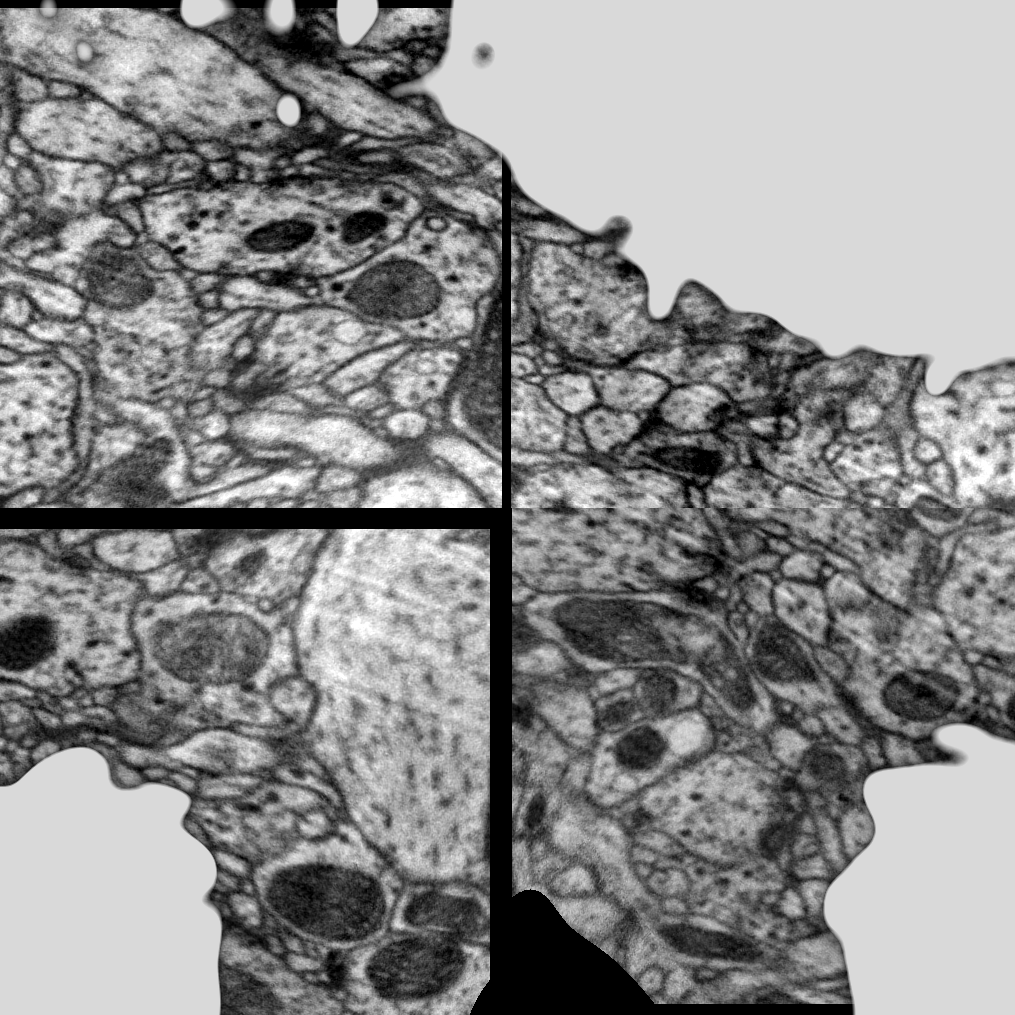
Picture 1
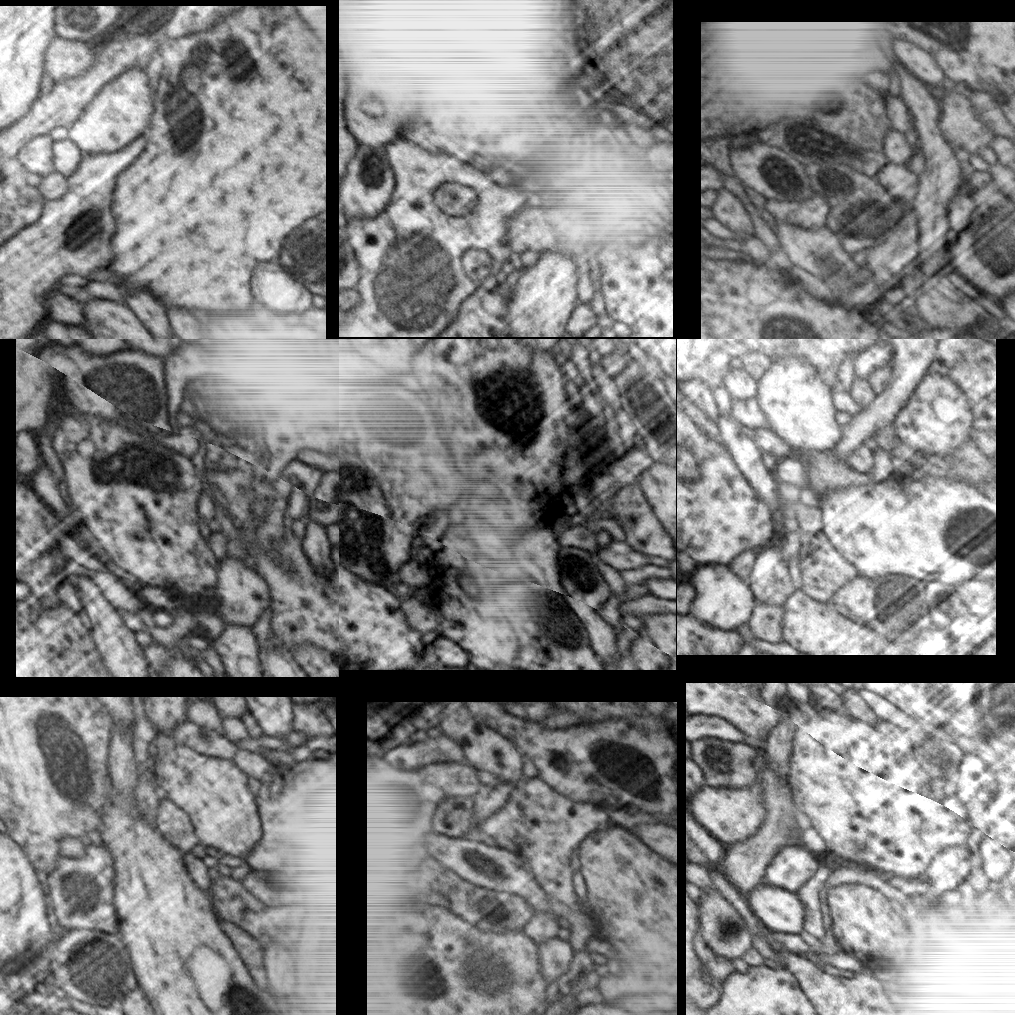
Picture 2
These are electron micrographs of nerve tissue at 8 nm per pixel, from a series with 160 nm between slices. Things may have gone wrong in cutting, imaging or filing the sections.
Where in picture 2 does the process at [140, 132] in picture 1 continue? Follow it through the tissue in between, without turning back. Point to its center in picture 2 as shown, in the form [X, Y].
[213, 791]

